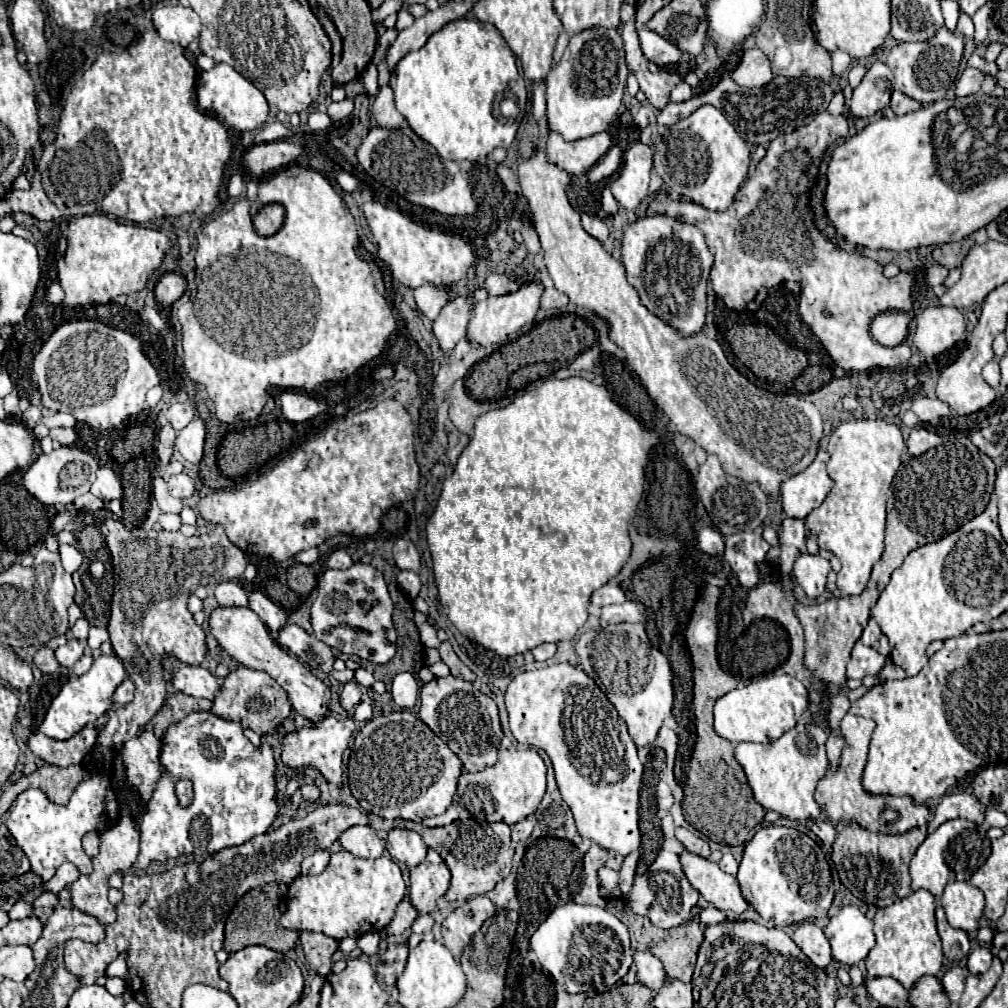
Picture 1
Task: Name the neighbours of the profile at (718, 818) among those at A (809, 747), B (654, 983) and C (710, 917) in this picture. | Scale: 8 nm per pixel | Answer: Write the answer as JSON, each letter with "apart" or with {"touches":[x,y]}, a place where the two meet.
{"A":{"touches":[747,781]},"B":"apart","C":"apart"}

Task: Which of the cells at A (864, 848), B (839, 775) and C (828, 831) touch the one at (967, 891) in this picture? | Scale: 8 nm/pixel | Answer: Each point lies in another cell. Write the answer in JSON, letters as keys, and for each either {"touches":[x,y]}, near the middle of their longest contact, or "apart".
{"A":"apart","B":"apart","C":"apart"}

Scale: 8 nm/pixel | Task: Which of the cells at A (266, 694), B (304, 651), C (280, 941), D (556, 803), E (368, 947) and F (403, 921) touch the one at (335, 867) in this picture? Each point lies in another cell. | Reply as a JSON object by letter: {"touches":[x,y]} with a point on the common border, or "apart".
{"A":"apart","B":"apart","C":{"touches":[286,928]},"D":"apart","E":{"touches":[369,931]},"F":{"touches":[393,915]}}

